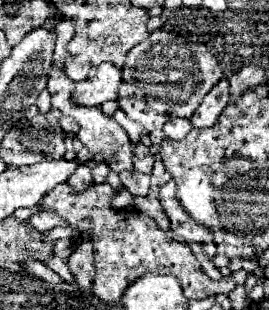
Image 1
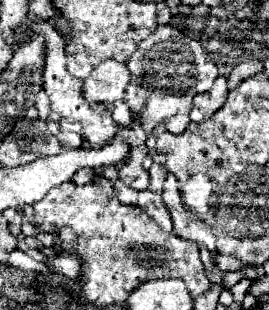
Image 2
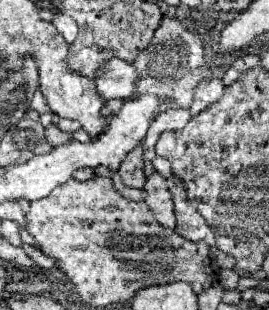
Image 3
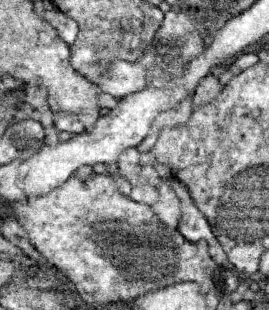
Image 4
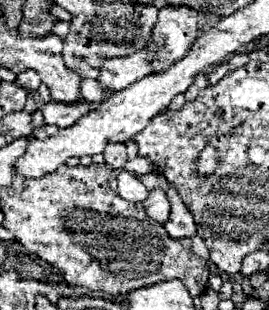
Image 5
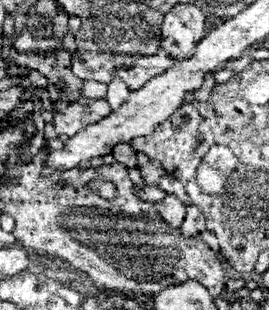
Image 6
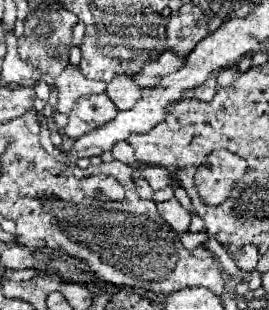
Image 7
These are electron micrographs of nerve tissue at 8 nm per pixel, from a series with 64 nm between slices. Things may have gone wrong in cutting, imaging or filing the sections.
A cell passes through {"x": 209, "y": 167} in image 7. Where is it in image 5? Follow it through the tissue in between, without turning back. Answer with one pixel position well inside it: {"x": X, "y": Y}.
{"x": 208, "y": 163}

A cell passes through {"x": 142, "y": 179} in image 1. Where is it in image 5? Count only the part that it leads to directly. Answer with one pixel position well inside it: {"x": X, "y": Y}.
{"x": 115, "y": 154}

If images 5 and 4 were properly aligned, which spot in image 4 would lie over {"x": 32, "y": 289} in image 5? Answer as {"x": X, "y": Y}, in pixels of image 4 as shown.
{"x": 50, "y": 297}

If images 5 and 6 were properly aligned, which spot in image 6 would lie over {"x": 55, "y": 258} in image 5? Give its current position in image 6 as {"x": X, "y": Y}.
{"x": 70, "y": 263}

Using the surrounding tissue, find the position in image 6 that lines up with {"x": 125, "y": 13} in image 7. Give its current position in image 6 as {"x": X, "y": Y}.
{"x": 124, "y": 11}

